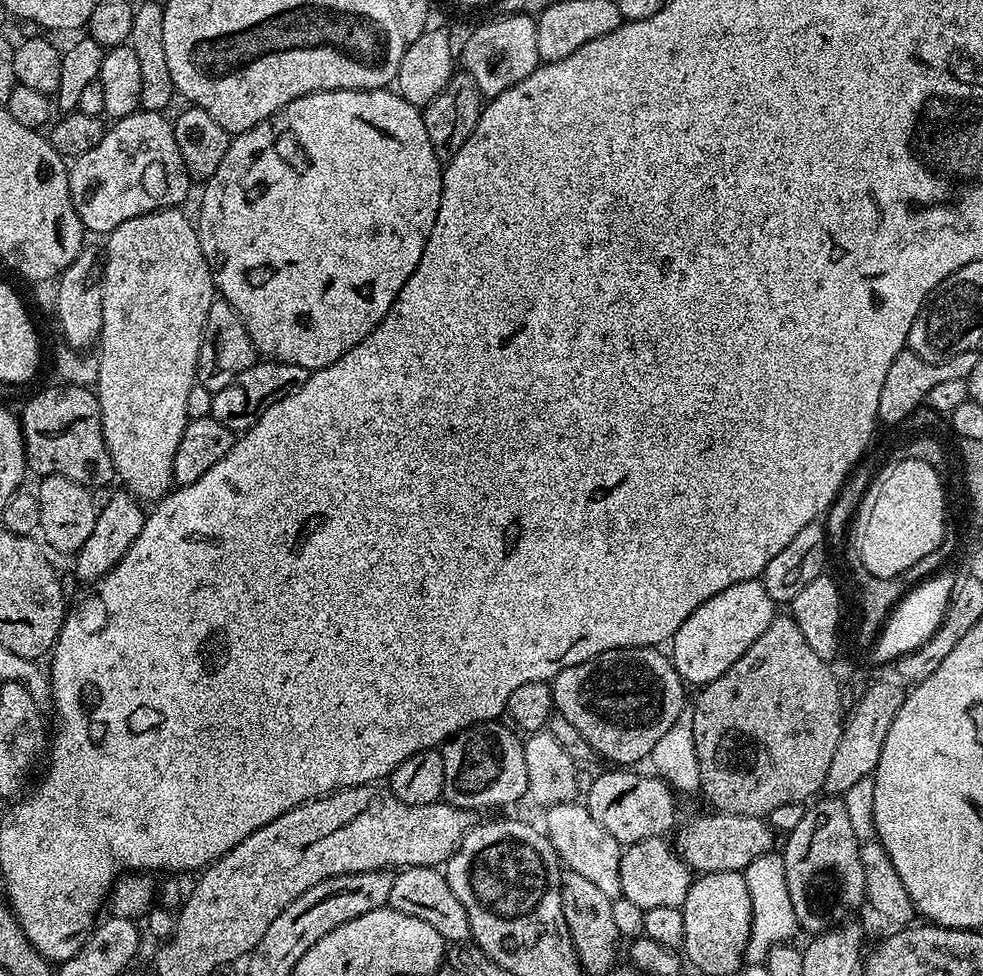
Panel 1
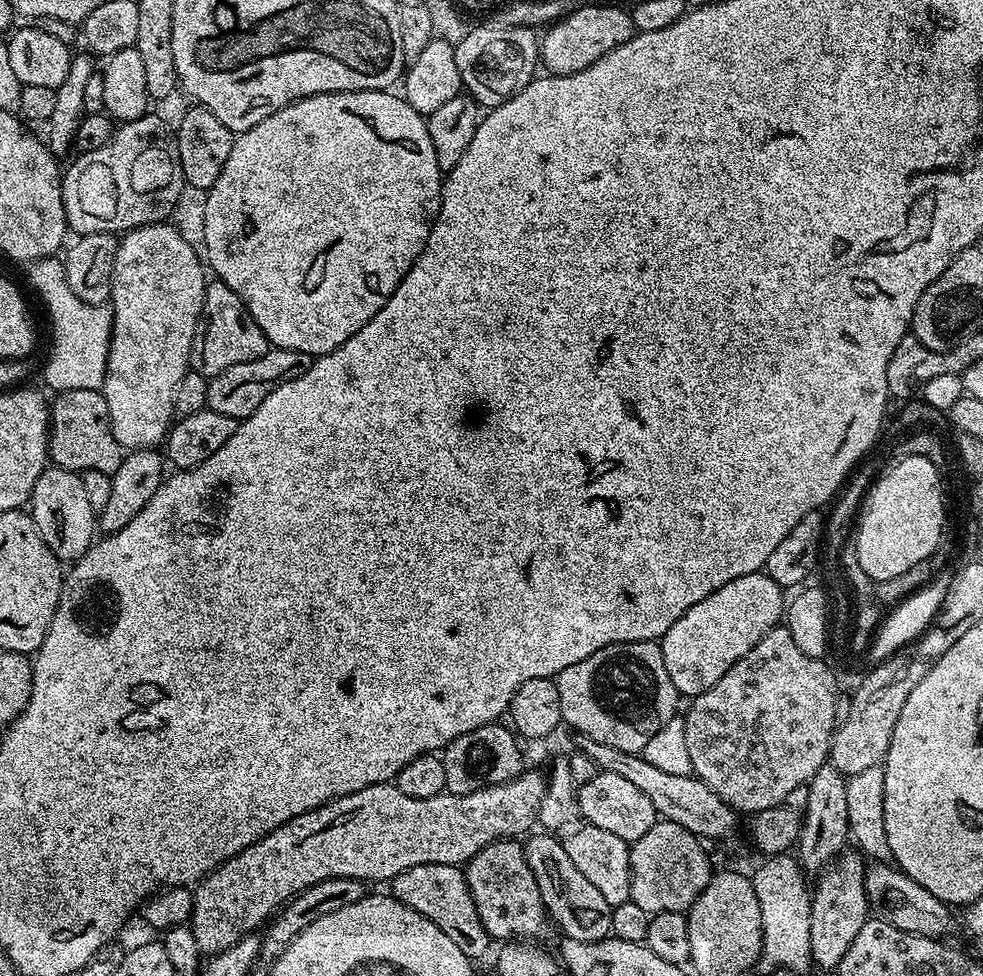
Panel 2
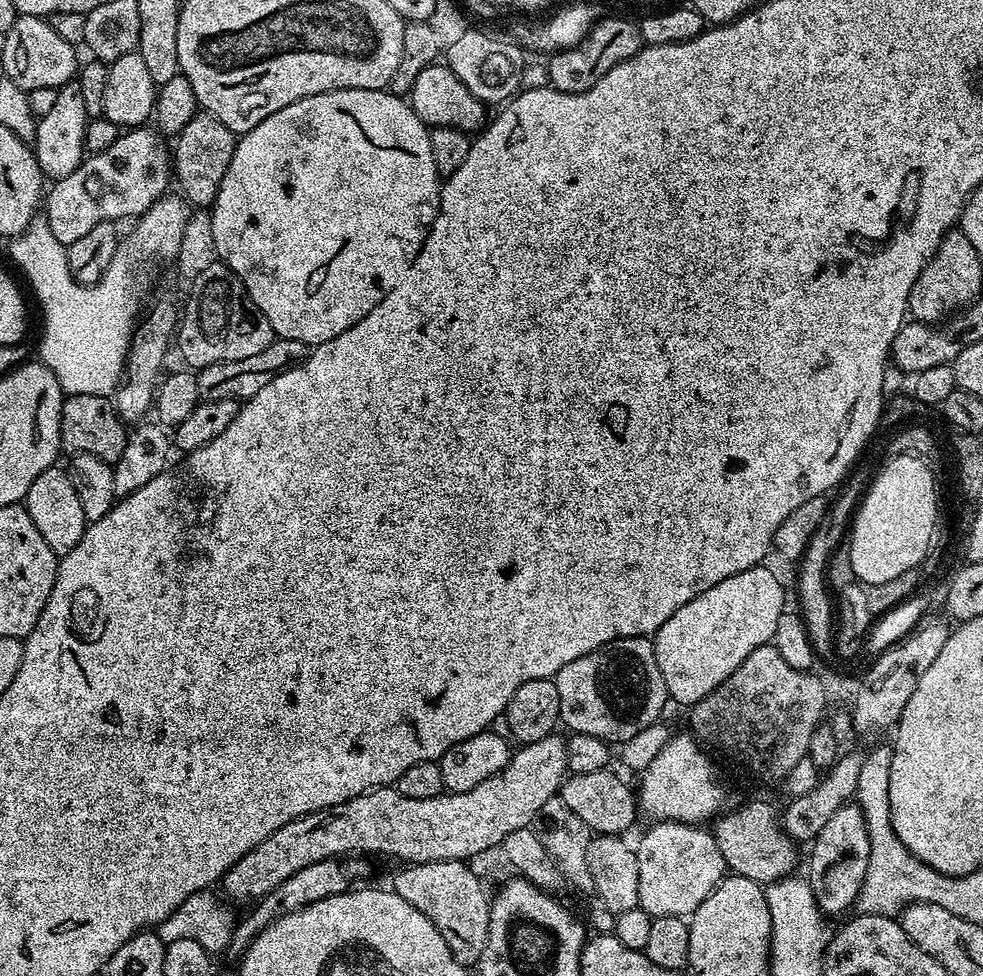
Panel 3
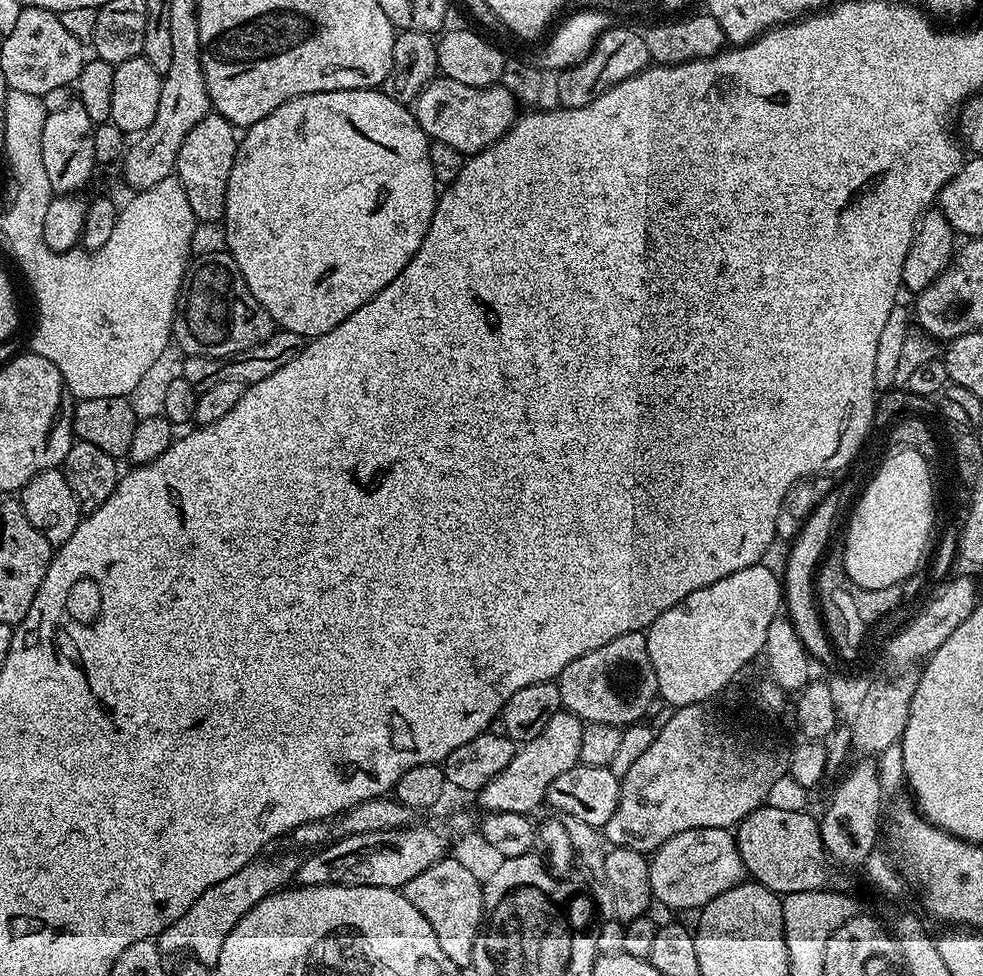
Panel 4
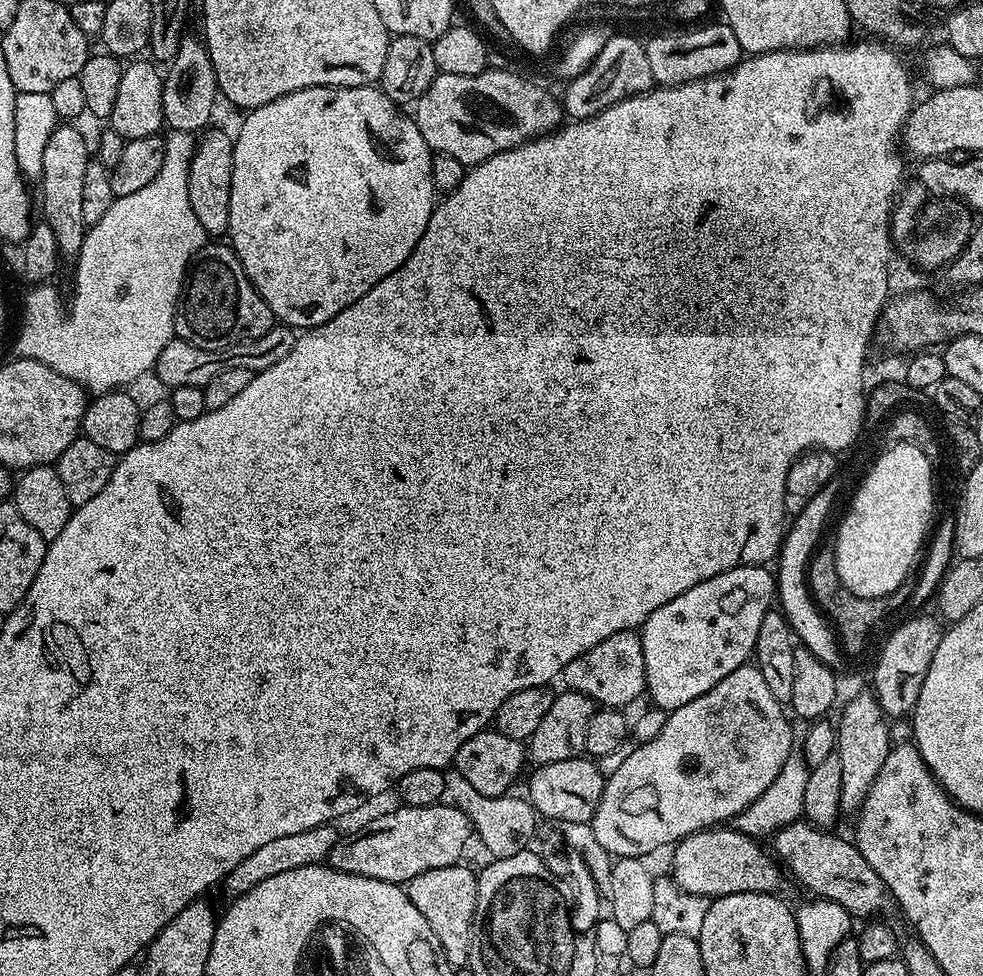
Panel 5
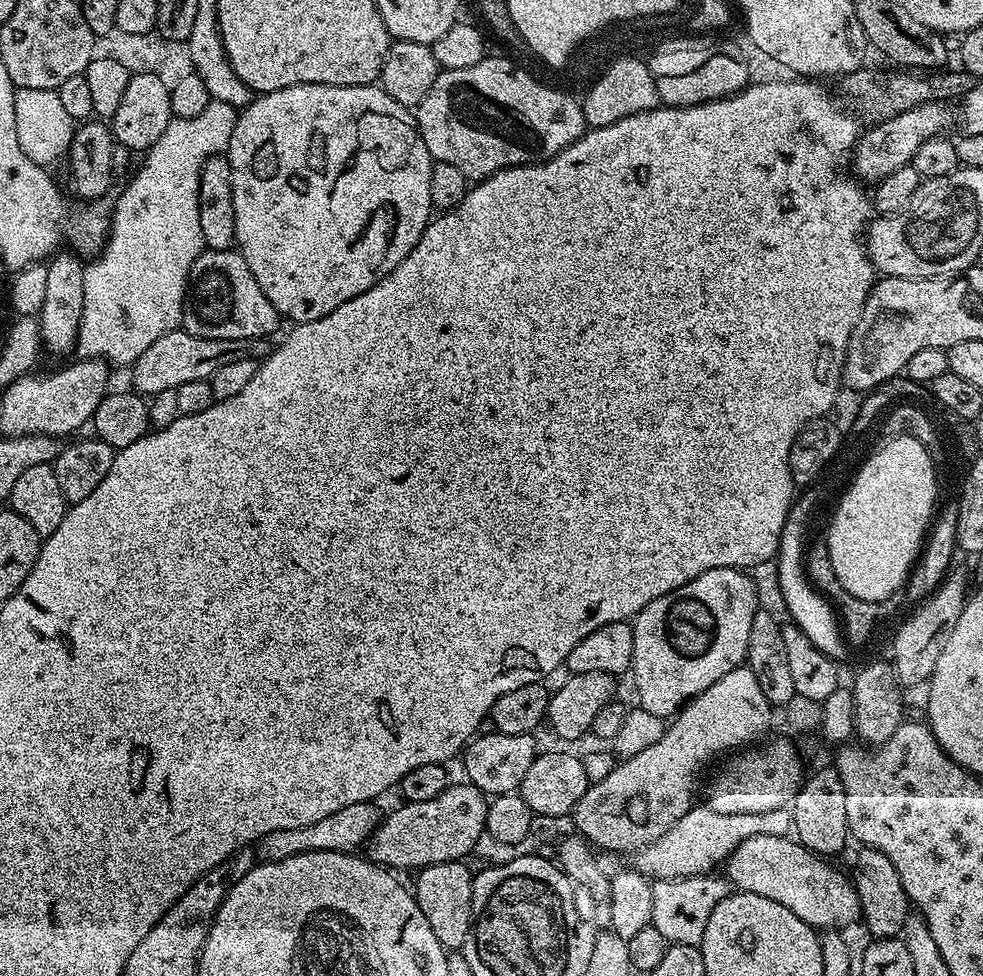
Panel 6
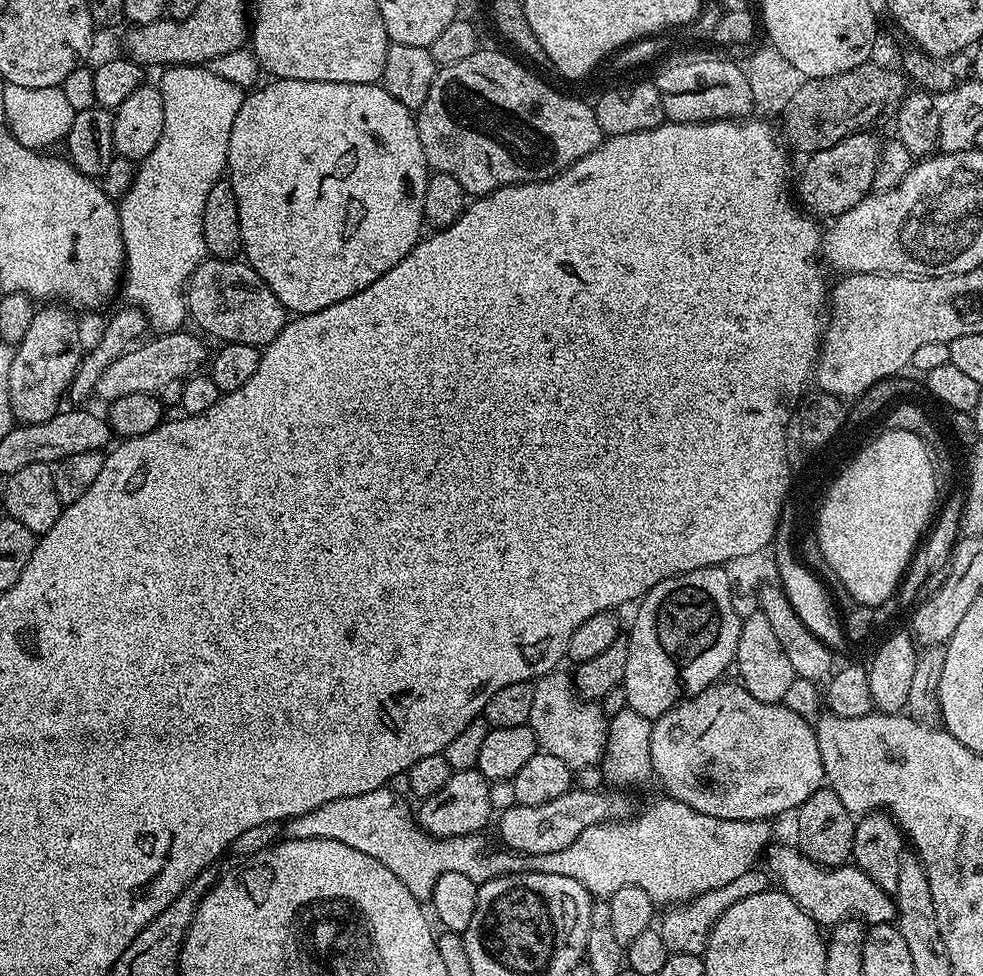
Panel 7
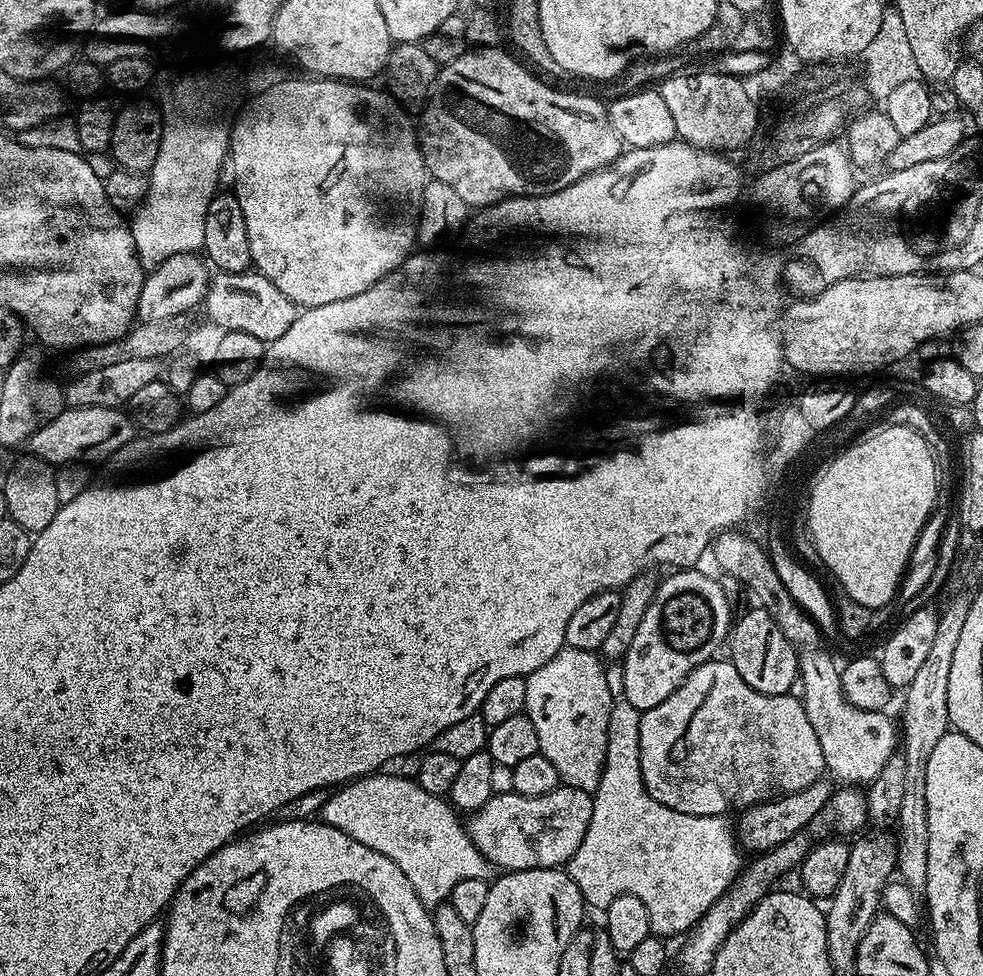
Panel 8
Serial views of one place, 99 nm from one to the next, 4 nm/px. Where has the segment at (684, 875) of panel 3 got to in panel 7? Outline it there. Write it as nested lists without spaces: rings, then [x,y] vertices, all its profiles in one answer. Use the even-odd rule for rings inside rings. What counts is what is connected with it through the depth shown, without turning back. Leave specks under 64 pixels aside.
[[[791,843],[780,844],[777,848],[769,847],[766,860],[767,856],[766,868],[779,891],[798,902],[798,906],[802,906],[802,910],[806,910],[806,914],[810,914],[810,918],[814,918],[821,926],[835,926],[853,917],[868,926],[891,924],[896,919],[895,899],[882,886],[876,885],[855,863],[847,862],[835,868],[824,867],[815,864]]]

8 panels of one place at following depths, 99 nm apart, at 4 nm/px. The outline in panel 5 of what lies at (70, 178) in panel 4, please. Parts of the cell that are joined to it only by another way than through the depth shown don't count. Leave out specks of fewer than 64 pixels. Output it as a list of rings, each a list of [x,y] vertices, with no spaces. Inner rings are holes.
[[[72,122],[57,123],[54,134],[46,142],[46,154],[42,158],[42,174],[38,181],[40,200],[44,203],[43,219],[58,238],[61,257],[75,258],[84,244],[86,225],[82,218],[82,185],[86,178],[86,166],[90,159],[90,144]]]

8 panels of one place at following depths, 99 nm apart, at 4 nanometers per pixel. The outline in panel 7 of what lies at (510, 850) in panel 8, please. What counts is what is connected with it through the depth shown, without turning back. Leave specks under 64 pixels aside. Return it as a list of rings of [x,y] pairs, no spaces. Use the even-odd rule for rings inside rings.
[[[573,787],[572,791],[562,794],[562,798],[554,798],[554,802],[544,802],[542,806],[526,806],[525,804],[513,803],[512,808],[508,808],[500,816],[500,840],[499,843],[505,849],[516,853],[530,854],[549,854],[554,851],[562,850],[570,846],[576,838],[587,827],[595,824],[603,824],[605,821],[615,821],[617,817],[626,818],[631,812],[620,796],[611,796],[608,790],[587,792],[580,788]]]

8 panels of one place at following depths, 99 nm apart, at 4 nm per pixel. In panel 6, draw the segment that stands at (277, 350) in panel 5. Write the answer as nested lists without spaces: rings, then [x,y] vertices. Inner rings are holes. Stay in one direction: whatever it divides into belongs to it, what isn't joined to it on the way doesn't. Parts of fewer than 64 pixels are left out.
[[[183,330],[167,332],[146,350],[131,365],[131,387],[137,393],[151,398],[162,390],[170,390],[182,386],[182,382],[198,382],[199,380],[211,380],[214,370],[226,362],[234,362],[238,358],[263,358],[270,351],[267,339],[263,340],[211,340],[210,338],[198,338],[194,334]]]

